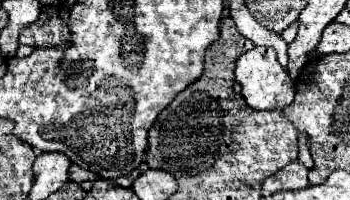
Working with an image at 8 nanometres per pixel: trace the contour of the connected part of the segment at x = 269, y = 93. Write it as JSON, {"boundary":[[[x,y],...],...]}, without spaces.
{"boundary":[[[254,47],[252,51],[246,51],[238,61],[236,61],[236,81],[242,87],[242,97],[244,101],[258,111],[266,111],[266,109],[284,109],[288,103],[292,103],[294,93],[296,93],[296,85],[290,79],[290,75],[286,73],[286,69],[276,61],[276,51],[272,51],[270,47]]]}

